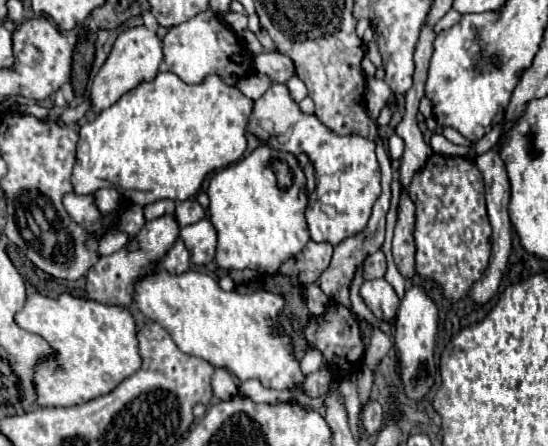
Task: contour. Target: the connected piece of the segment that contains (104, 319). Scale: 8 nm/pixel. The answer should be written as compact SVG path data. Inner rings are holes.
M34 293L28 297L24 309L16 315L16 323L30 333L42 335L58 351L56 361L42 363L34 373L34 383L38 389L38 405L72 407L72 405L86 403L90 399L110 393L124 379L128 379L142 367L142 359L138 353L138 339L136 339L136 323L134 323L134 317L128 307L104 305L104 303L98 303L92 299L72 297L70 293L62 293L56 299Z

